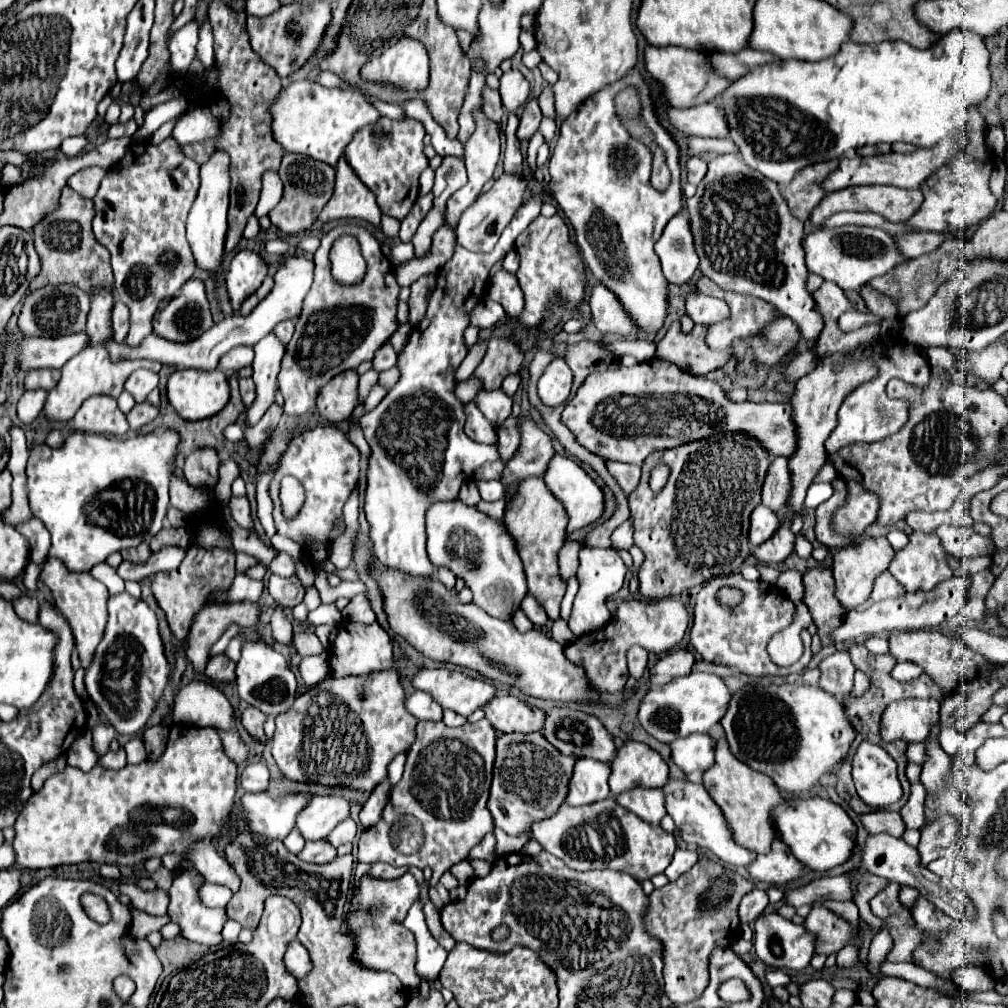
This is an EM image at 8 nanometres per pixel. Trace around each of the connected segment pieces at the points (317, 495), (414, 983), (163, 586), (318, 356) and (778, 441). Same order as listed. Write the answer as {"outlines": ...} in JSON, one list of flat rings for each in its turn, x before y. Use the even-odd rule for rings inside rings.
{"outlines":[[[318,426,318,428,304,430,302,434,294,436,290,440,288,448,284,450,284,454,278,462,276,474,270,482,270,498,274,502,272,514,274,514,276,532,292,538,300,546,314,544,314,542,330,544,330,532,332,532,336,520,342,516,342,506,346,504,358,478,360,478,360,452,338,428],[286,474,296,476,306,490,306,502,294,520,286,520,282,516,282,506,280,506,280,498,278,498,280,480]],[[364,874,358,882,358,888,354,890,352,908,350,908,350,914,346,918,346,930,350,930,350,934,354,936,354,958,356,958,356,962,360,966,370,968,370,970,374,968,374,970,392,972,406,986,416,988,416,990,420,986,418,972,414,970,414,966,416,966,416,942,414,942,414,934,410,934,402,926,402,920,406,918,406,912,414,904,414,900,418,900,418,894,420,894,420,890,418,890,418,884,416,884,412,874,404,874,402,878,396,878,396,880,376,880,376,878,370,878,368,874]],[[190,546,184,562,172,570,172,572,158,572,152,576,152,594,158,602,158,606,164,610,168,626,172,634,182,642,190,630,190,622,194,614,204,608,204,602,210,592,216,588,226,588,232,584,236,576,234,568,234,552,232,550,222,550,222,548,196,548]],[[344,224,332,228,314,254,314,284,306,296,304,310,296,322,296,332,286,344,282,368,278,376,280,392,284,396,284,414,300,418,312,414,316,398,324,384,346,370,356,370,358,364,372,360,374,352,396,332,398,320,394,320,394,306,398,304,400,286,396,284,392,264,382,254,376,238,362,226],[340,236,354,236,360,244,360,252,366,260,364,280,354,286,340,286,330,274,330,248]],[[652,358,648,362,640,362,632,368,620,366,604,372,590,374,584,384,578,388,576,396,566,404,562,412,562,424,576,436,578,444,586,450,618,462,630,462,642,466,644,458,654,450,666,450,686,444,688,440,700,440,704,436,716,434,722,430,742,430,746,434,756,436,774,456,790,456,798,448,798,434,792,420,790,404,772,404,772,402,730,402,720,386,702,376,692,376,688,372,680,372,666,360]]]}

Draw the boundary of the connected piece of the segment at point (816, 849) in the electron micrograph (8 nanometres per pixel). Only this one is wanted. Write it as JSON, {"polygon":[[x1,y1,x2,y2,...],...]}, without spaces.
{"polygon":[[814,796,814,798,804,798,798,802,788,802,786,810,784,806,778,810,776,818,776,828,786,842,786,846,794,852,794,856,808,868,812,870,830,870,840,864,844,864,856,846,856,824,850,820,846,810,832,800]]}

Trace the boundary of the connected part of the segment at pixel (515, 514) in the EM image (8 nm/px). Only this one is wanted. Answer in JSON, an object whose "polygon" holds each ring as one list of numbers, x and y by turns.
{"polygon":[[526,478,524,482,520,482,514,498,508,502,504,520,520,548,524,572,528,576,528,594,532,594,540,602,550,620,558,620,560,602,566,592,566,580,562,580,558,570,558,550,566,540,568,522,564,506,556,502,554,494,550,494,542,478]]}

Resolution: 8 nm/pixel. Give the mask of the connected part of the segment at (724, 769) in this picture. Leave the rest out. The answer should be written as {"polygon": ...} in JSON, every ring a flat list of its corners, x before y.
{"polygon":[[718,740,716,746,716,764,706,770,704,774,704,788,708,790,708,794,712,796,714,802,720,804,734,838,758,852,758,854,768,854,772,840,776,838,776,830,772,830,772,818,770,818,770,810,778,804,784,802,784,798,780,796,778,786,774,786,774,780,762,772,752,770,750,766,746,766,744,762,740,762,728,748,726,740]]}

